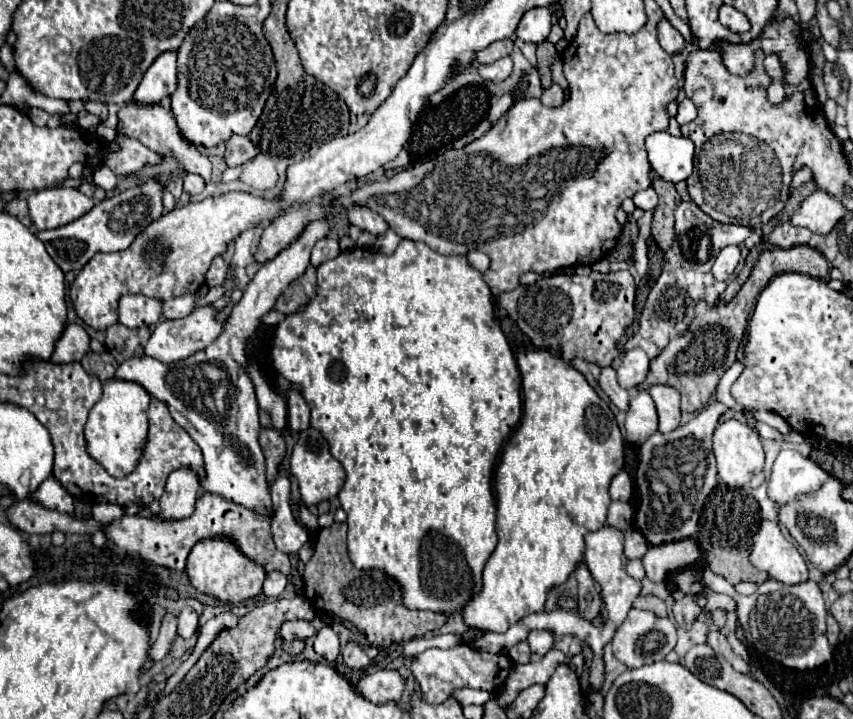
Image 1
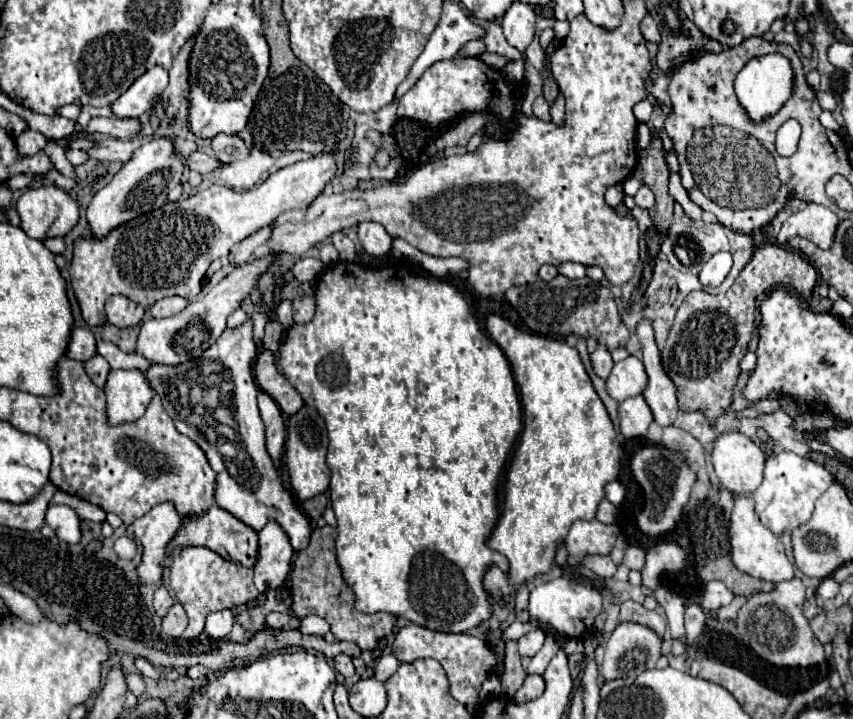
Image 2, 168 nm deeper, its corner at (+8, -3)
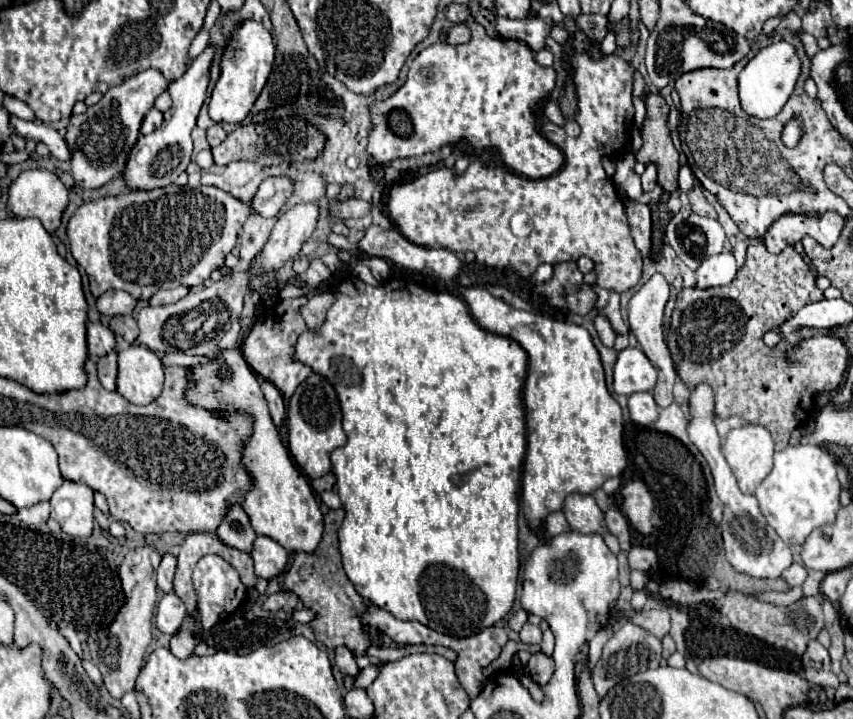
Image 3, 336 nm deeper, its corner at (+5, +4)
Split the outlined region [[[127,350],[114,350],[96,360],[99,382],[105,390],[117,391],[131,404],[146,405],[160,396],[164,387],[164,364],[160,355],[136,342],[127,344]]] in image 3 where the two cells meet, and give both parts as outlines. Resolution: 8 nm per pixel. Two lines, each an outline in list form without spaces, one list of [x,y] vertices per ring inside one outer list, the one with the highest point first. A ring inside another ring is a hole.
[[[136,342],[127,344],[127,350],[118,350],[117,393],[131,404],[146,405],[160,396],[164,387],[164,364],[160,355]]]
[[[118,350],[108,352],[96,360],[96,370],[99,382],[105,390],[111,392],[117,389]]]

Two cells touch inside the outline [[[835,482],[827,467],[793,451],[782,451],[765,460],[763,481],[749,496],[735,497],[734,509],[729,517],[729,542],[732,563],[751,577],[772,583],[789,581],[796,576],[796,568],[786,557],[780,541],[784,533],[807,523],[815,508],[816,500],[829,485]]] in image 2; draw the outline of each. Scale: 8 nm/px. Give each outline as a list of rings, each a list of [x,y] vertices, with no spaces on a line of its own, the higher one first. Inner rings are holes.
[[[784,450],[765,460],[762,484],[750,496],[762,525],[768,527],[772,534],[781,536],[791,533],[796,527],[810,520],[816,500],[832,482],[835,482],[833,475],[823,464],[812,461],[809,456],[801,457],[793,451]]]
[[[737,495],[733,505],[734,509],[729,517],[729,542],[734,566],[751,577],[772,583],[789,581],[796,576],[796,568],[792,567],[792,563],[784,553],[785,548],[780,536],[772,534],[768,527],[762,525],[751,496]]]

